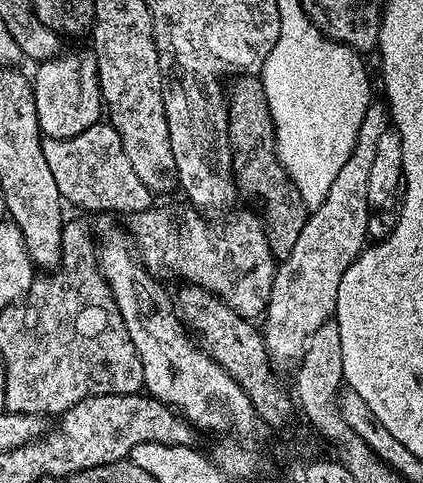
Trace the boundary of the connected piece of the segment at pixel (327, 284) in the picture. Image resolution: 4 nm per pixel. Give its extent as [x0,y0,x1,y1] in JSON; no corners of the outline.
[261,102,391,369]

